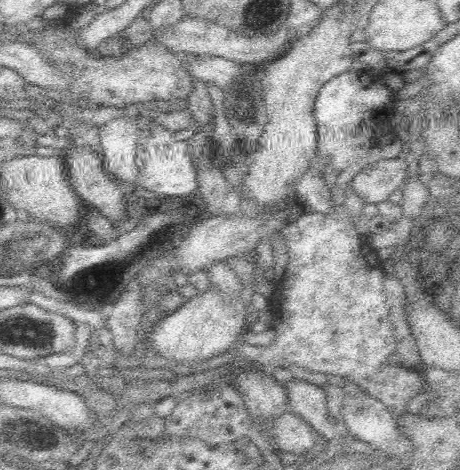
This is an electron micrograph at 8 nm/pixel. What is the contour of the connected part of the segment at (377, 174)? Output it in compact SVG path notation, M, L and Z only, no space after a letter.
M403 155L393 159L381 158L371 165L364 163L364 168L351 181L351 189L367 204L387 200L389 194L405 182L409 159L408 155Z

